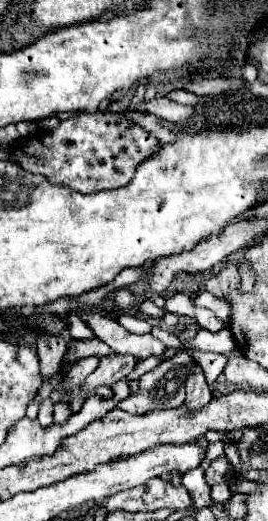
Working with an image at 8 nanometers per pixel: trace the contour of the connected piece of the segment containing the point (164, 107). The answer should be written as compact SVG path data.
M158 97L152 101L142 101L138 105L138 111L142 113L154 113L158 119L172 121L172 123L184 123L186 117L192 115L192 107L188 105L178 105L166 97Z

